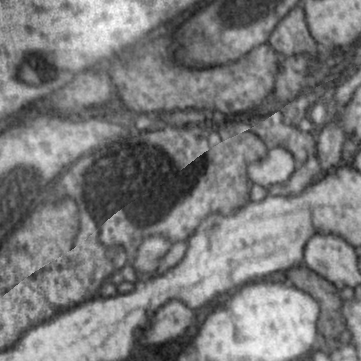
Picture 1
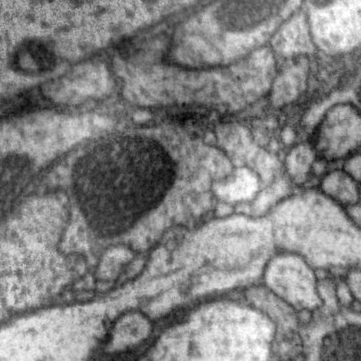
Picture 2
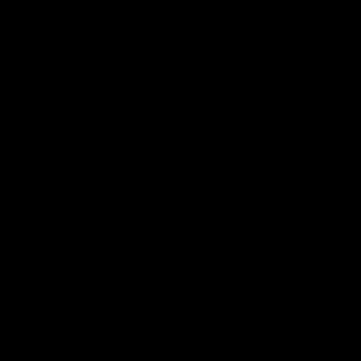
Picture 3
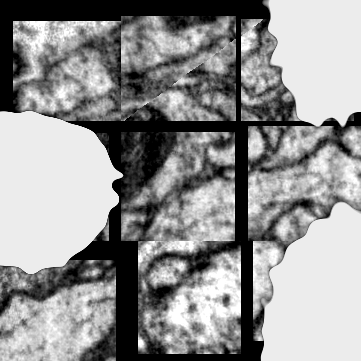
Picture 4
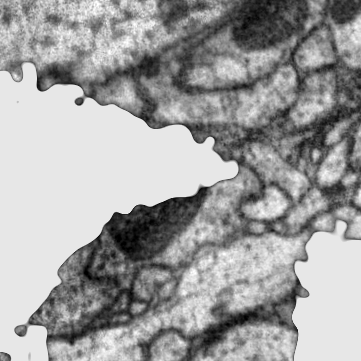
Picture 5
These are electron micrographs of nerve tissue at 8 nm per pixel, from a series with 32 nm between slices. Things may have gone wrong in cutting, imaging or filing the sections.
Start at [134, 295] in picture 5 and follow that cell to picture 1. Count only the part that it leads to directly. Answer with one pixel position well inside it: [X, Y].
[153, 249]

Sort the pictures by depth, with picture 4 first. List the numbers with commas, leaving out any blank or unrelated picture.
4, 5, 2, 1

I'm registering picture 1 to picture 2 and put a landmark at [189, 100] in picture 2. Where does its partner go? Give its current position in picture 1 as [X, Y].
[192, 102]

